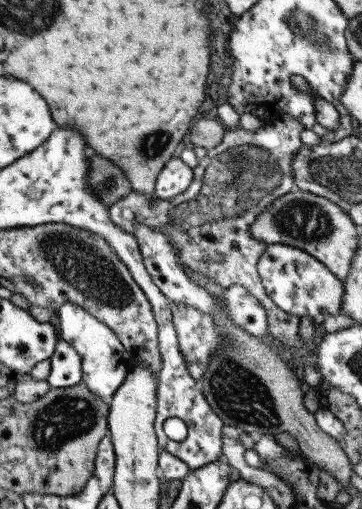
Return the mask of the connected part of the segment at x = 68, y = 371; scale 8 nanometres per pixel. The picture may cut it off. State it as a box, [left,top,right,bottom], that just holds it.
[47,339,81,389]

